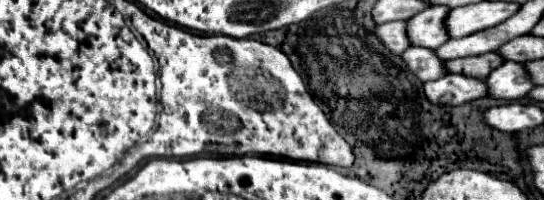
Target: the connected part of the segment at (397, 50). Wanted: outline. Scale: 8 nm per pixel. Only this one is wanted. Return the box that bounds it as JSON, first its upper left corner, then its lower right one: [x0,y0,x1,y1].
[376,20,412,54]

